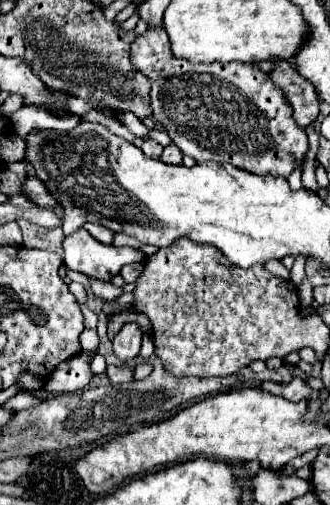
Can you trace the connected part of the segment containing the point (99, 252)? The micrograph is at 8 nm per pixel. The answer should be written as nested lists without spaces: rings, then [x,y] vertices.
[[[83,228],[63,240],[63,260],[69,270],[81,272],[89,278],[111,282],[125,264],[145,258],[141,249],[125,246],[105,246],[95,242]]]

